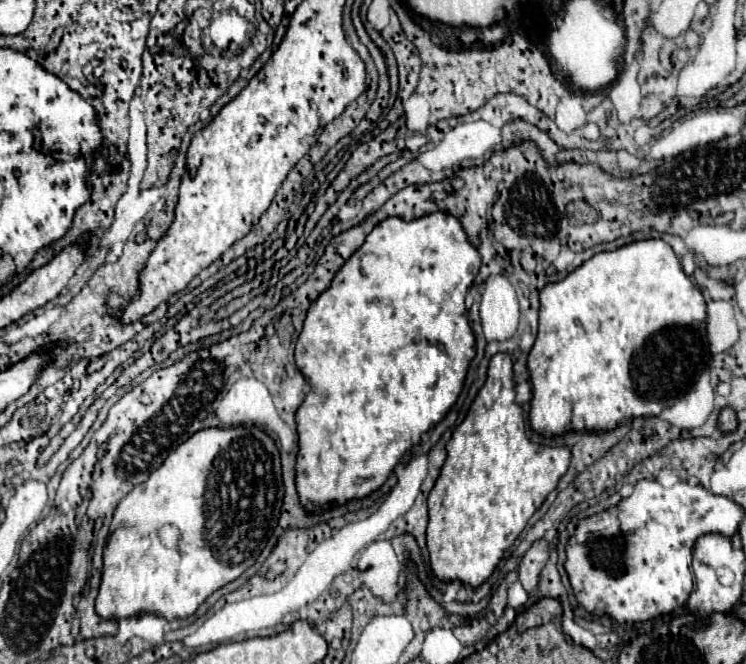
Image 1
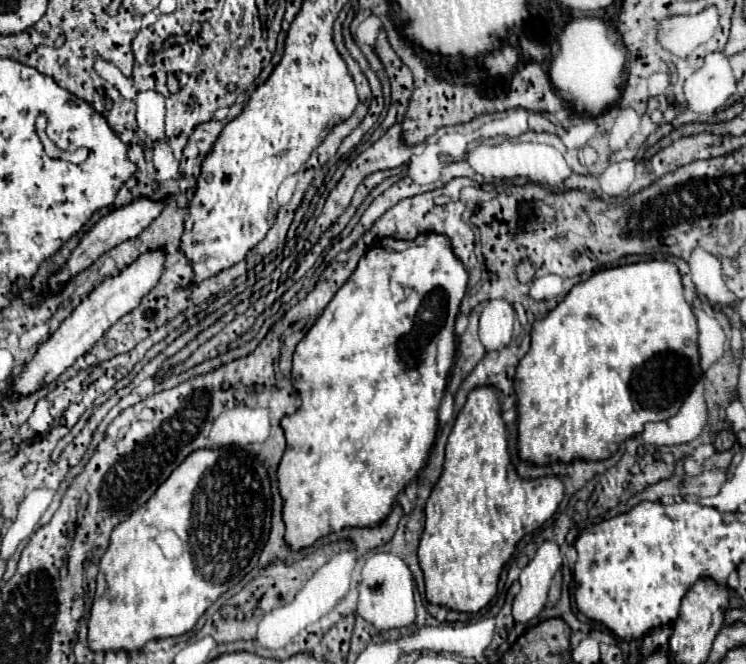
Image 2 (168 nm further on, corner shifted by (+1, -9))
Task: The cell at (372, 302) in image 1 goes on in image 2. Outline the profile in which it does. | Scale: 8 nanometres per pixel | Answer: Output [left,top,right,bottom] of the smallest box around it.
[279,232,469,550]

